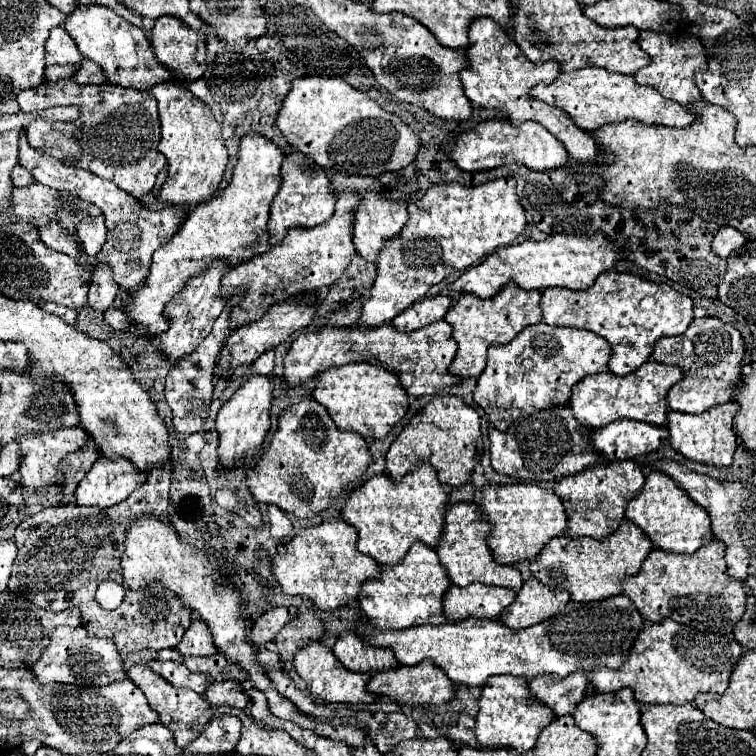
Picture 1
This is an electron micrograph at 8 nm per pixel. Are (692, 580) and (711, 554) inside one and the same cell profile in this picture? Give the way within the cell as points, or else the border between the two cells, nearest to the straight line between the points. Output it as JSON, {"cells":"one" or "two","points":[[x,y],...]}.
{"cells":"one","points":[[705,578]]}

